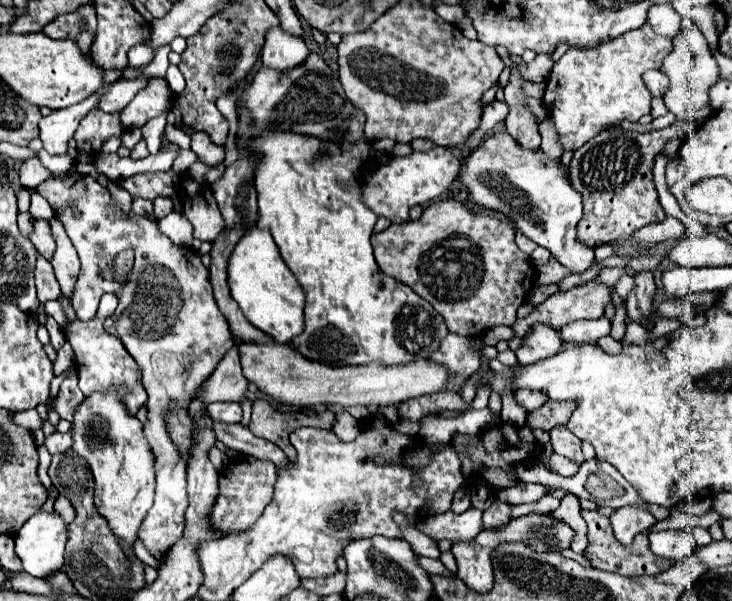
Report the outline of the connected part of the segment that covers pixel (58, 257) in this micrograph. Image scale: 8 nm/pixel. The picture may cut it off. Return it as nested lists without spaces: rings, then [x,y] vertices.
[[[58,218],[50,220],[50,228],[52,228],[52,236],[56,240],[56,250],[54,250],[54,256],[50,262],[54,266],[54,274],[60,282],[62,292],[70,298],[72,286],[74,286],[78,272],[80,272],[80,260],[76,254],[76,248],[72,246],[72,242],[70,242],[68,234],[64,232],[64,226],[60,224]]]

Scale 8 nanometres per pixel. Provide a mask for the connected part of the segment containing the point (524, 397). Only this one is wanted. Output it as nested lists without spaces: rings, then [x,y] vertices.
[[[516,390],[514,400],[516,400],[522,408],[526,408],[528,412],[532,412],[532,410],[540,408],[548,398],[544,398],[544,394],[534,392],[534,390]]]

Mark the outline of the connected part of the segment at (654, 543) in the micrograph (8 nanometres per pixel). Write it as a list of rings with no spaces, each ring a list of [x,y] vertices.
[[[664,530],[652,532],[650,536],[650,550],[662,558],[673,561],[684,560],[694,554],[696,542],[690,530]]]

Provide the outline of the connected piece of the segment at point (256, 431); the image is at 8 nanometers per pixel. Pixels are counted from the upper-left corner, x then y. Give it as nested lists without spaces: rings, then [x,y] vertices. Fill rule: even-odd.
[[[254,400],[252,404],[252,422],[250,432],[258,438],[274,442],[278,448],[286,452],[290,460],[296,458],[296,450],[288,440],[288,434],[302,426],[314,426],[332,430],[332,424],[336,422],[336,416],[330,410],[320,410],[318,416],[304,416],[300,410],[292,410],[290,414],[282,414],[274,410],[266,400]]]

